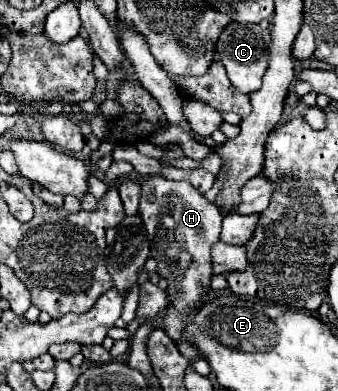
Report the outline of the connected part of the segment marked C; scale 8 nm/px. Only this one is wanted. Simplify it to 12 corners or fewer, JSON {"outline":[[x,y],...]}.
{"outline":[[234,22],[216,44],[240,92],[260,88],[270,30]]}

